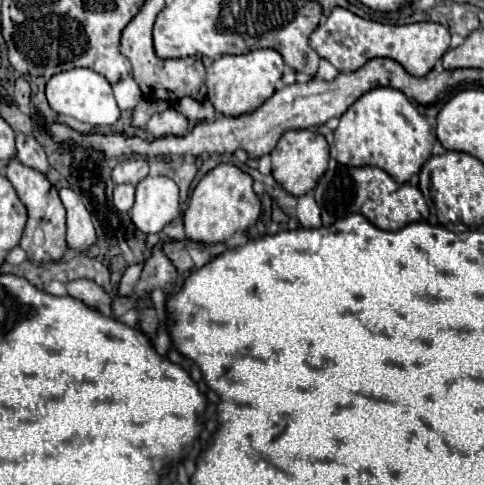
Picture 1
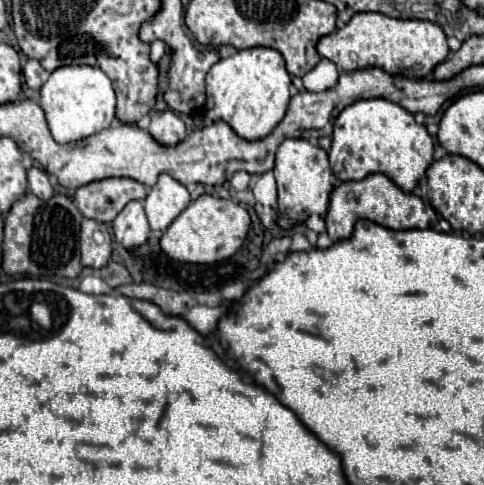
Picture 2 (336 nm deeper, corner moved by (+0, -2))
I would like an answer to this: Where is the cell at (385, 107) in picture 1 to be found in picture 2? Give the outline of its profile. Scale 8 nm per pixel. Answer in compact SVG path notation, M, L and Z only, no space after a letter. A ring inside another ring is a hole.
M368 98L358 100L340 112L334 122L332 143L327 152L334 176L340 180L362 180L368 174L382 172L402 190L412 192L434 160L434 140L426 126L418 124L414 116L396 102Z

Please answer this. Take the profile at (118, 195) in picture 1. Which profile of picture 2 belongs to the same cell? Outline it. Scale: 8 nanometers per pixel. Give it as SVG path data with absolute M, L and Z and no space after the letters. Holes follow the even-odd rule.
M140 200L128 202L122 212L112 222L114 238L124 248L136 248L142 246L150 238L150 226L144 214L144 206Z

